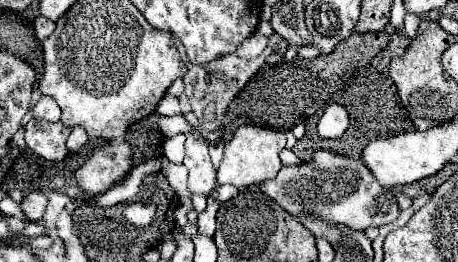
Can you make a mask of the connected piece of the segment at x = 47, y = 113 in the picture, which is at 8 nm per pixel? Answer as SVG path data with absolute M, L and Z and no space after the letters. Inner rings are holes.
M43 95L43 99L33 107L33 115L39 117L39 119L45 119L45 121L57 121L57 119L61 117L61 109L59 109L59 105L57 105L55 99ZM45 99L47 99L49 103L47 103Z

